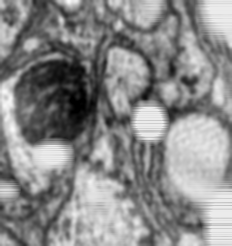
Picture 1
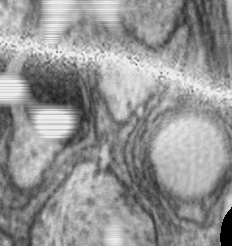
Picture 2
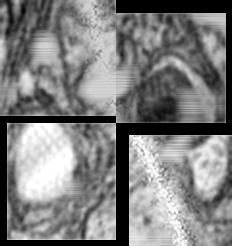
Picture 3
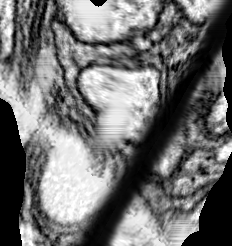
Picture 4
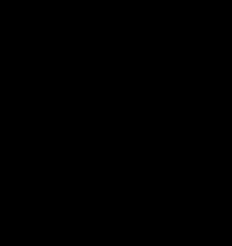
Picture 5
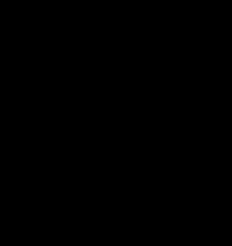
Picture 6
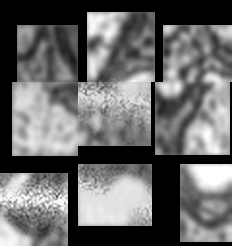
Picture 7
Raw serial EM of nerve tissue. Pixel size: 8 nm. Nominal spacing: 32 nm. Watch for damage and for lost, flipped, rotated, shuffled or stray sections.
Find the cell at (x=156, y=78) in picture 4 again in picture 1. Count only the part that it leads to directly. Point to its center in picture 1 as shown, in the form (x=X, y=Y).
(x=124, y=73)

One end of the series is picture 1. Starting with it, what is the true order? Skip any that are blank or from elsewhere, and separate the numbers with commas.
1, 4, 2, 3, 7

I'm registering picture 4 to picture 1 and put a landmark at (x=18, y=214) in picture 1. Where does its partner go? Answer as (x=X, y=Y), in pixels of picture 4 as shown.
(x=183, y=193)

